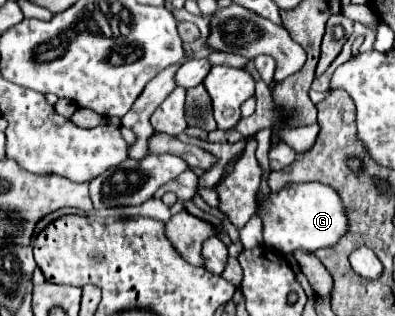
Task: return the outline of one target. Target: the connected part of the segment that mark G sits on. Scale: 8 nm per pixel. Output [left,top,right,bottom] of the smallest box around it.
[256,183,346,257]

